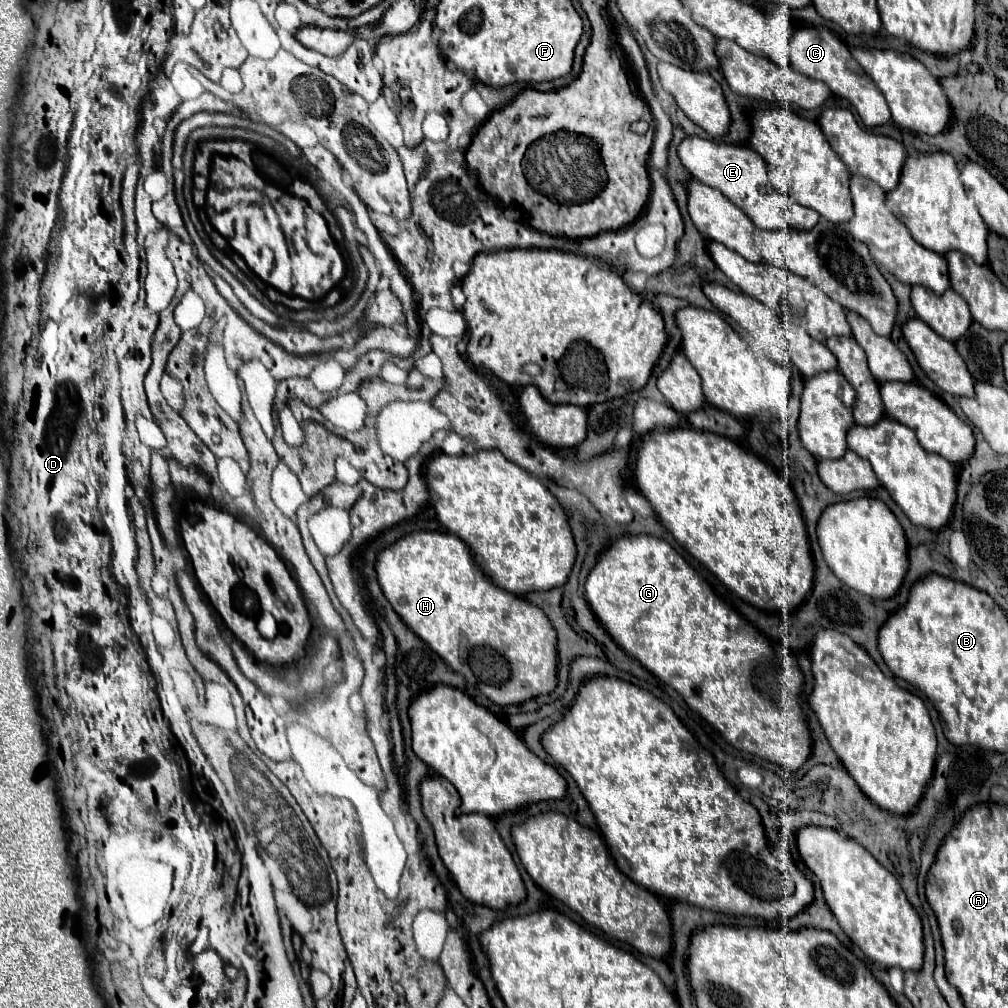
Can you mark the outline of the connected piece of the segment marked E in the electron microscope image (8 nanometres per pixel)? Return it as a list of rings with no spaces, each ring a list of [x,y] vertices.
[[[687,136],[679,144],[677,152],[679,152],[681,164],[689,170],[689,174],[693,178],[697,178],[699,182],[703,182],[711,188],[717,188],[737,208],[741,208],[757,228],[805,230],[805,228],[813,228],[821,220],[821,216],[815,210],[797,204],[783,192],[777,192],[777,188],[773,188],[773,184],[767,178],[767,166],[763,162],[763,158],[747,146],[719,144],[719,142],[701,138],[701,136]]]

